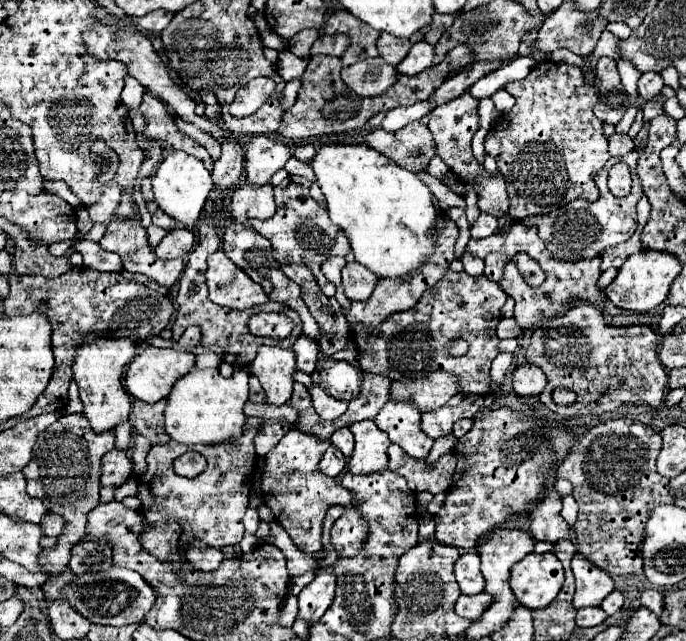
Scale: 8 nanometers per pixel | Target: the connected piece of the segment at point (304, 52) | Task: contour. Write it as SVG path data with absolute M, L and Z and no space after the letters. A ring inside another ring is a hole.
M303 29L301 33L295 35L289 51L293 55L297 55L297 57L309 57L309 49L311 49L311 45L313 45L313 41L317 37L319 37L319 31L315 31L315 29Z

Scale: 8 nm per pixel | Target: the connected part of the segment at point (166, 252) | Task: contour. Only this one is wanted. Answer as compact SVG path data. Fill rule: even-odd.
M175 229L167 231L167 235L161 239L161 243L155 247L155 255L159 259L177 259L185 257L193 249L195 237L189 229Z

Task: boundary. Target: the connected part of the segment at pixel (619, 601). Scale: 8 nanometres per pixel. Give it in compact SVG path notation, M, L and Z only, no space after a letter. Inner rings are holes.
M611 591L611 593L603 599L601 607L603 607L603 611L605 611L607 615L613 615L613 613L621 611L621 607L623 607L623 595L621 595L619 591Z

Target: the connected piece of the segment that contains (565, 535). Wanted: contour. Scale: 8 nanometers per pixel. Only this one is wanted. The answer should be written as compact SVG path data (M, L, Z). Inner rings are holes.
M551 489L549 495L531 509L531 531L537 541L555 543L559 539L569 539L571 531L567 521L561 517L561 495Z

